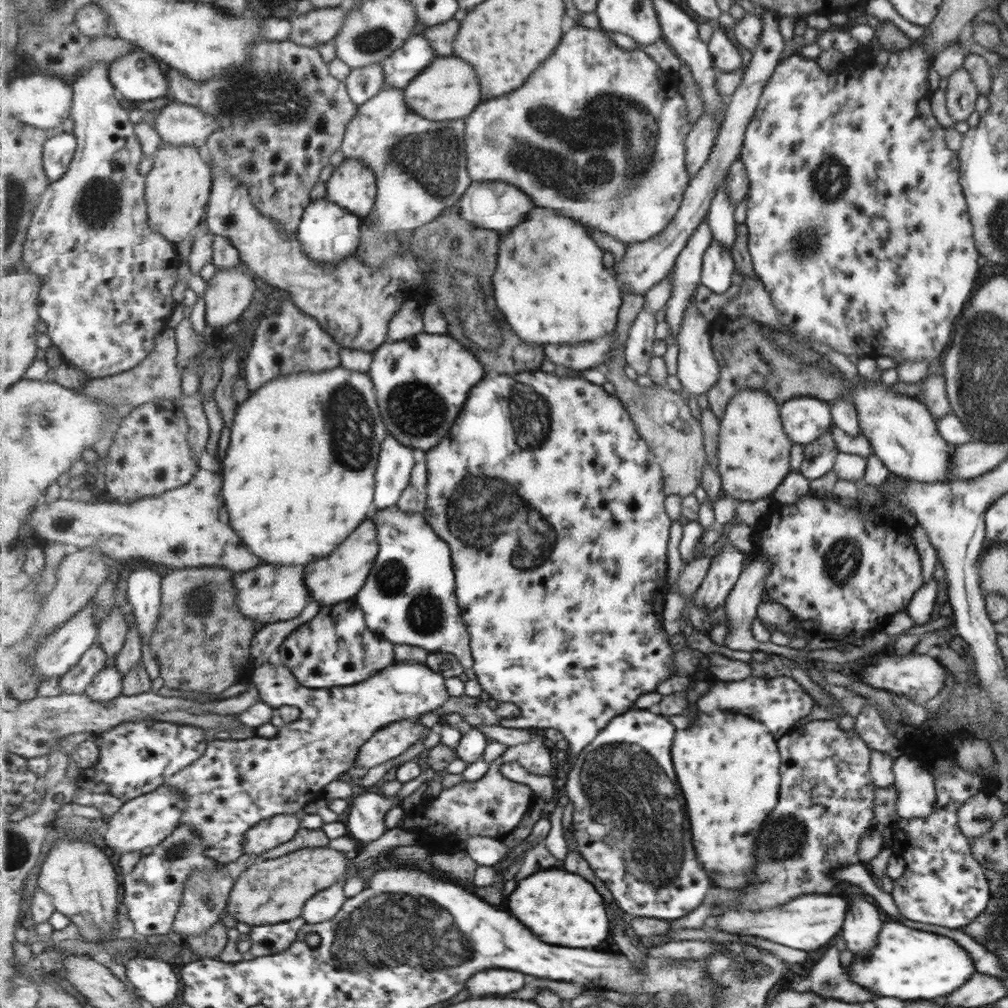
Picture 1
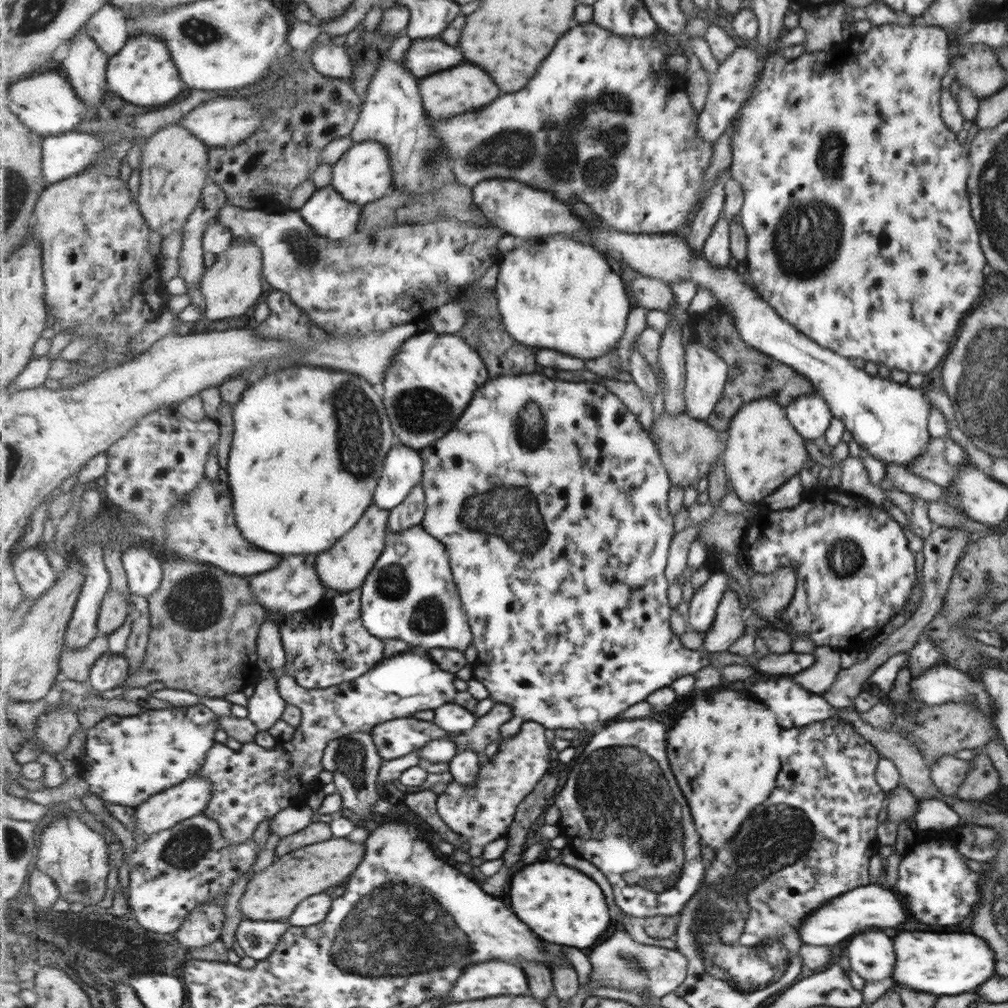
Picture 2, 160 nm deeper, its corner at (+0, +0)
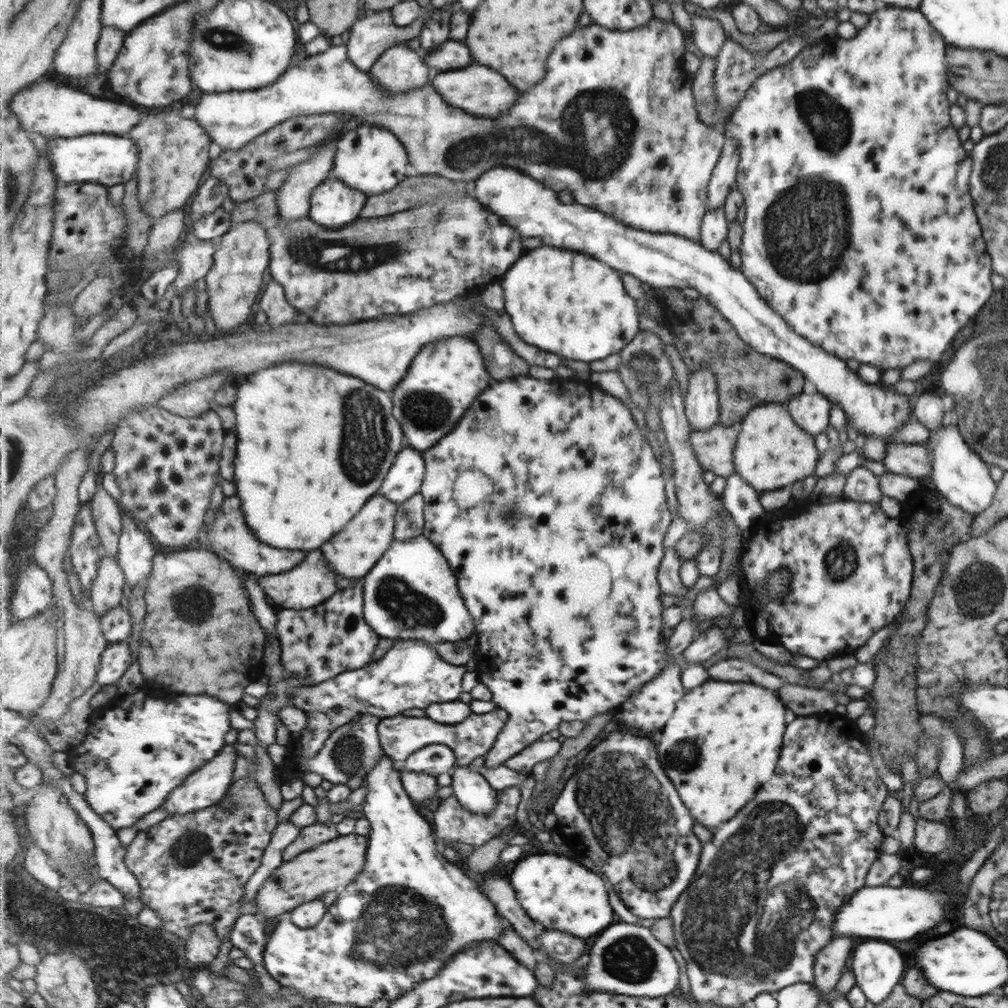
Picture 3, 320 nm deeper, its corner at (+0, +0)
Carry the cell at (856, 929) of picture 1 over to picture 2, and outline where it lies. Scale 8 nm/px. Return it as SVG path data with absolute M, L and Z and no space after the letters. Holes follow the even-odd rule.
M872 928L853 935L842 947L850 969L864 982L879 982L889 978L894 969L895 954L889 934Z

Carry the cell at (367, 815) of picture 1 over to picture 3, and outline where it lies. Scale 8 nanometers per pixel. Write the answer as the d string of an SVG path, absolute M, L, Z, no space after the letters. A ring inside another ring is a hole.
M374 714L357 715L351 723L340 726L327 739L323 750L310 759L301 759L298 762L298 770L302 774L319 774L333 785L347 783L352 790L357 790L364 785L367 773L378 763L378 760L385 753L380 743L378 731L381 717Z

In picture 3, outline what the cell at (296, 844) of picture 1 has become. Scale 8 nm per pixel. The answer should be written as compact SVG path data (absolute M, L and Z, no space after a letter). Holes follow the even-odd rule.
M330 821L302 828L297 840L284 850L284 860L293 860L301 853L307 852L319 844L335 840L340 835L337 825Z

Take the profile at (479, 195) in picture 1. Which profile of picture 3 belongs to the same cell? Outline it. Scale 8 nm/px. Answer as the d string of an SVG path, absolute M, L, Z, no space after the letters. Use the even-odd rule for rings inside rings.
M494 166L492 169L489 169L487 172L484 172L483 175L480 176L474 182L474 185L471 187L471 191L474 197L477 197L487 208L489 211L502 216L504 223L508 225L513 225L522 236L527 238L540 238L543 244L551 245L552 247L557 247L561 249L569 249L572 251L579 251L583 254L589 255L591 257L595 257L597 260L604 262L611 266L611 268L615 268L618 271L623 273L629 273L633 276L639 278L644 283L650 284L655 289L672 289L672 288L693 288L700 295L700 298L705 298L709 300L711 304L714 304L717 307L717 310L721 312L721 316L724 316L725 320L729 321L729 324L732 324L734 329L737 329L738 335L741 337L741 340L745 341L745 344L750 344L758 353L762 355L769 355L770 357L776 358L780 361L785 361L789 366L792 366L794 369L797 369L809 382L813 384L815 387L815 391L825 396L825 398L829 398L829 400L833 400L841 410L843 410L843 414L845 414L845 420L847 424L851 424L855 430L857 430L857 434L863 434L865 439L883 439L884 443L887 445L891 445L893 443L897 443L895 433L896 431L905 424L905 422L911 417L913 414L913 395L905 395L899 394L896 392L894 387L885 386L881 383L876 384L867 384L863 380L860 379L859 376L856 375L855 371L848 368L846 361L833 356L832 353L825 352L823 348L819 348L817 345L811 344L805 337L793 332L793 329L788 325L787 321L783 319L764 299L759 295L756 291L756 287L743 275L743 273L739 269L735 269L729 265L728 261L719 256L719 253L715 251L708 250L701 245L699 242L689 240L682 236L677 236L675 234L667 234L667 233L654 233L651 231L646 231L645 229L637 229L632 226L626 225L622 223L620 220L617 220L615 217L612 217L608 213L601 212L599 210L595 210L589 206L585 206L583 204L579 204L574 202L572 204L563 204L557 198L557 192L545 187L542 182L535 180L532 176L526 175L523 171L513 168L513 167L502 167Z

